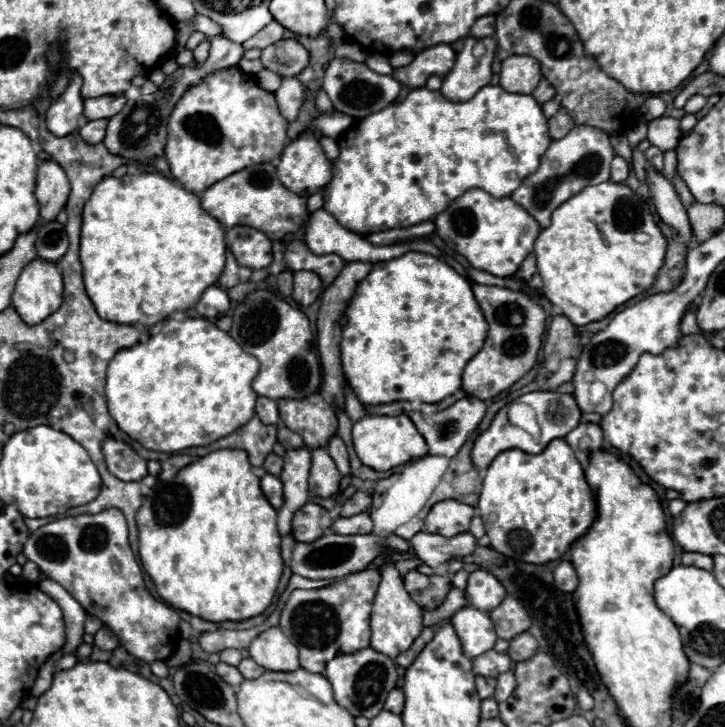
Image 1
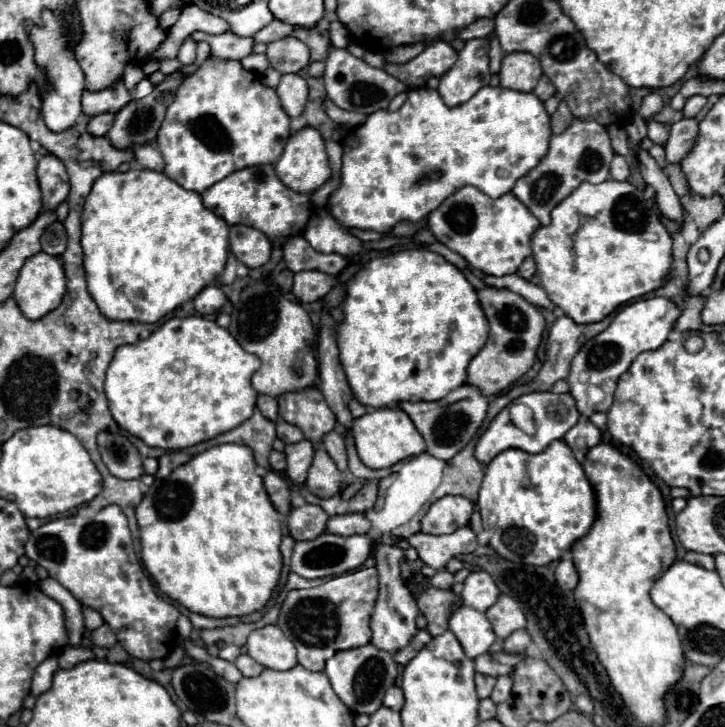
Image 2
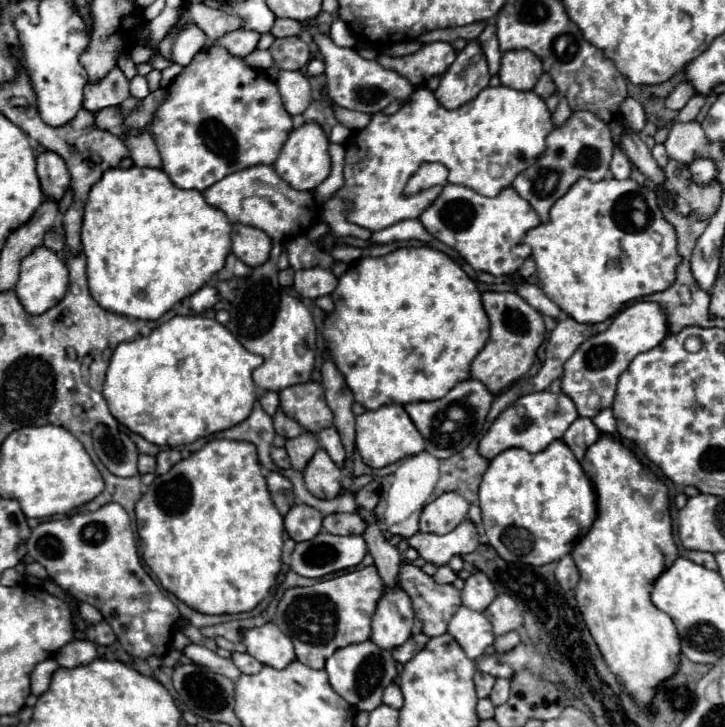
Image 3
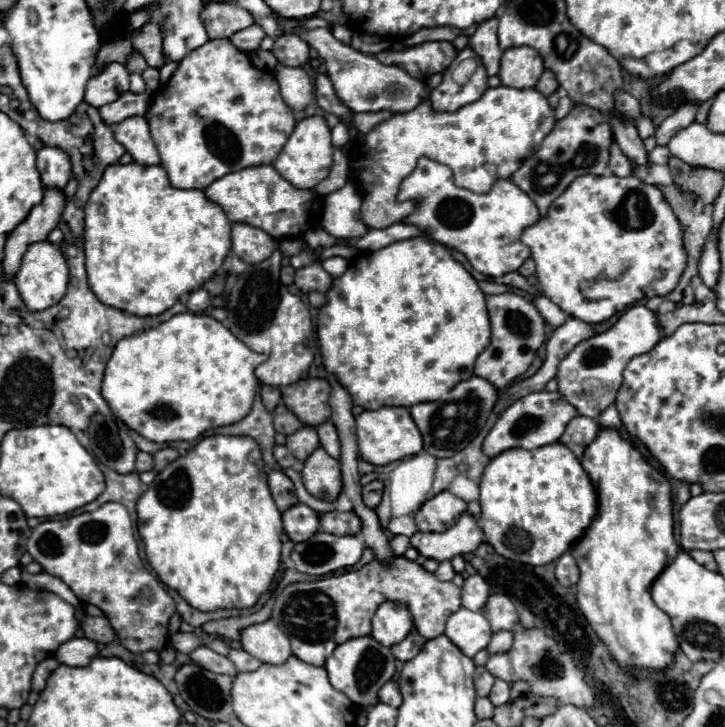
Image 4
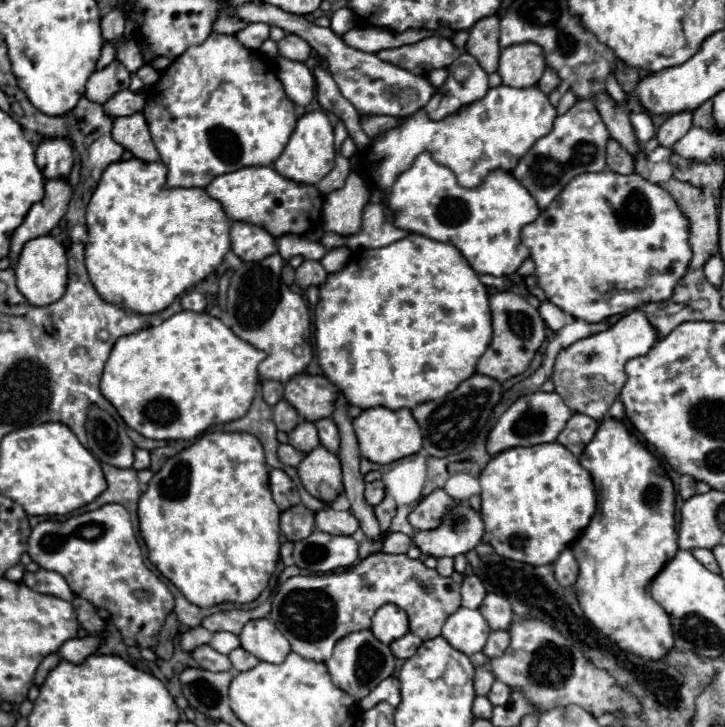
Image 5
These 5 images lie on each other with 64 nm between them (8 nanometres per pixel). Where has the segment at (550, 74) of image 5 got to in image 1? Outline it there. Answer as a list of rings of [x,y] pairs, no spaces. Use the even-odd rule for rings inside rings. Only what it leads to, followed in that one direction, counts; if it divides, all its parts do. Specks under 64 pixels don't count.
[[[542,78],[542,80],[540,80],[540,84],[536,86],[536,90],[532,92],[532,96],[536,98],[536,102],[538,102],[538,104],[544,104],[544,102],[552,100],[552,98],[554,98],[554,94],[556,94],[556,90],[552,90],[552,86],[550,86],[550,82],[548,82],[546,78]]]

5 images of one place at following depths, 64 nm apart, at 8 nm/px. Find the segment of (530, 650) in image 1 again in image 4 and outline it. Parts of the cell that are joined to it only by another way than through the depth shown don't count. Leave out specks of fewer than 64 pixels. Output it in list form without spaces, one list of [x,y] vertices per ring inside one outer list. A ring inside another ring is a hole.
[[[500,632],[494,634],[490,644],[488,644],[488,652],[490,654],[498,654],[498,652],[508,652],[514,644],[514,632]]]

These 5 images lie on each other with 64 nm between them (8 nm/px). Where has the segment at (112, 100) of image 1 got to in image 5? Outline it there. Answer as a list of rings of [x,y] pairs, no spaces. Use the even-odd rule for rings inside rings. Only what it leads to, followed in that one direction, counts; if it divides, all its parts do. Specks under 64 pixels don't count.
[[[114,60],[112,64],[108,64],[102,70],[96,70],[88,78],[88,82],[86,82],[86,98],[96,102],[96,104],[104,104],[116,92],[126,90],[128,84],[130,84],[130,72],[118,60]]]

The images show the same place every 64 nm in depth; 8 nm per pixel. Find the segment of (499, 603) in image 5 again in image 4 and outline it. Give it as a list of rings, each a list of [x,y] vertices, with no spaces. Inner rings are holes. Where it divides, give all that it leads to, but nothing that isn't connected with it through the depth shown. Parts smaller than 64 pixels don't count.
[[[492,594],[486,602],[486,606],[482,608],[482,612],[486,614],[494,632],[514,630],[516,624],[520,622],[518,610],[506,594]]]

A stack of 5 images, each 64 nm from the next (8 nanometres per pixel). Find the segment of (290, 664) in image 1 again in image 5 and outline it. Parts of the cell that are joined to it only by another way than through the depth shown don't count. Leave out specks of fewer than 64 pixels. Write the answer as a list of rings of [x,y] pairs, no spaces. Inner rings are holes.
[[[268,618],[248,622],[240,632],[240,646],[258,660],[270,664],[282,664],[290,654],[290,642]]]

